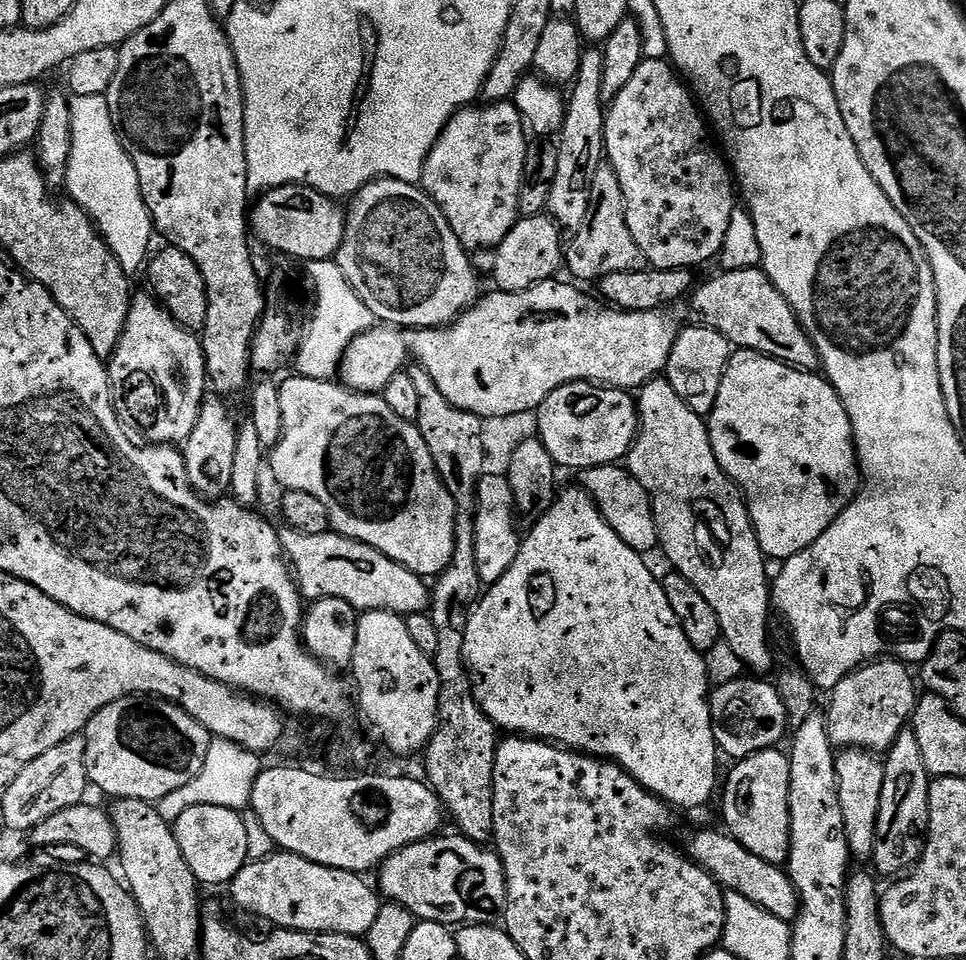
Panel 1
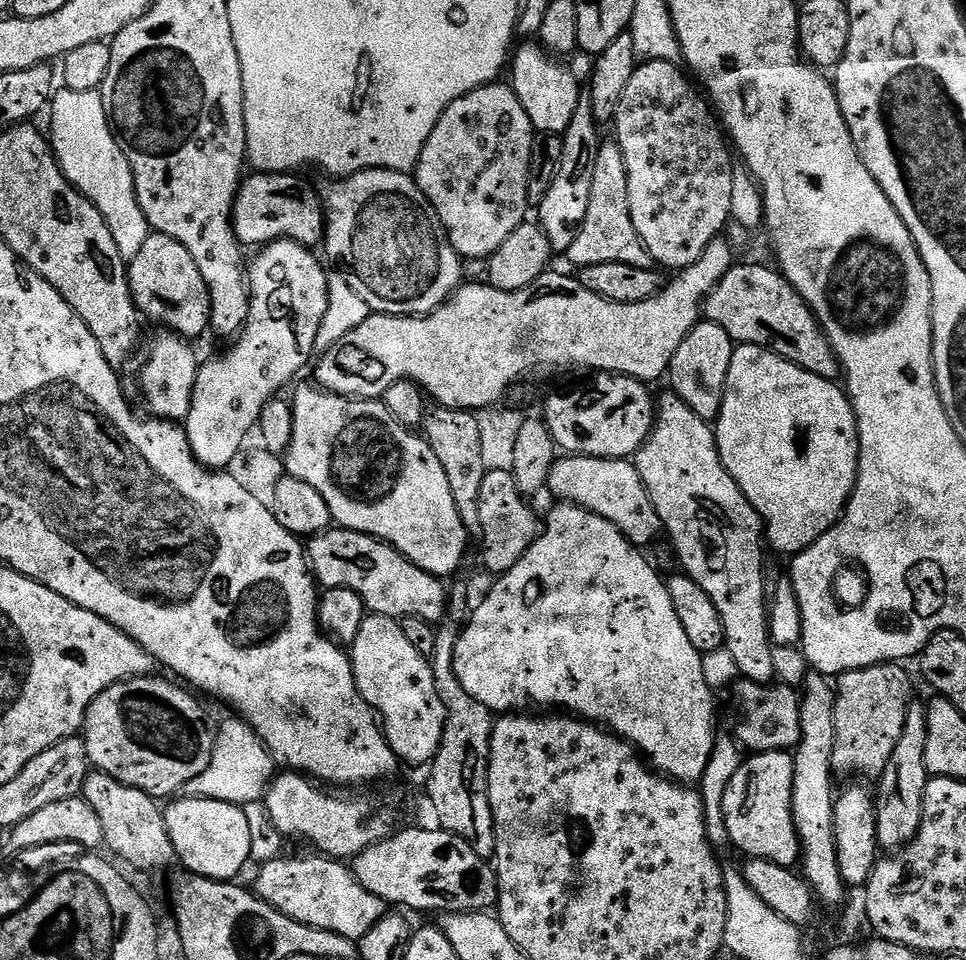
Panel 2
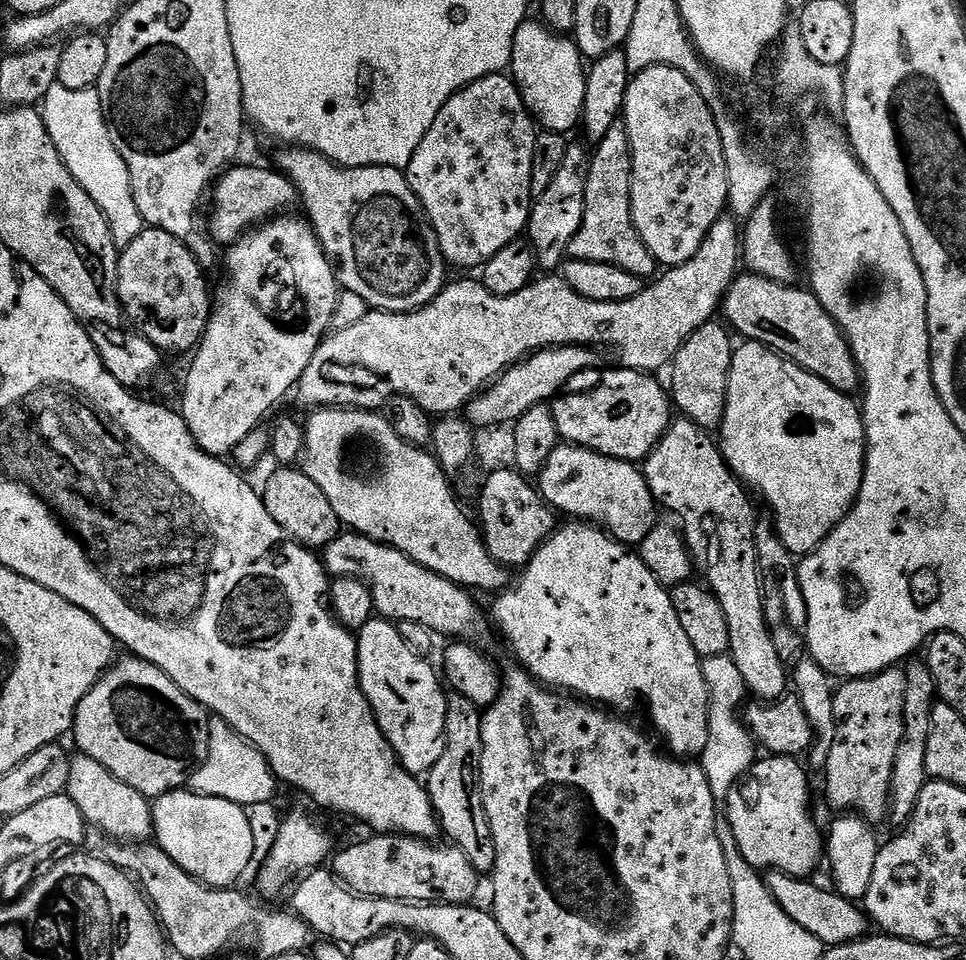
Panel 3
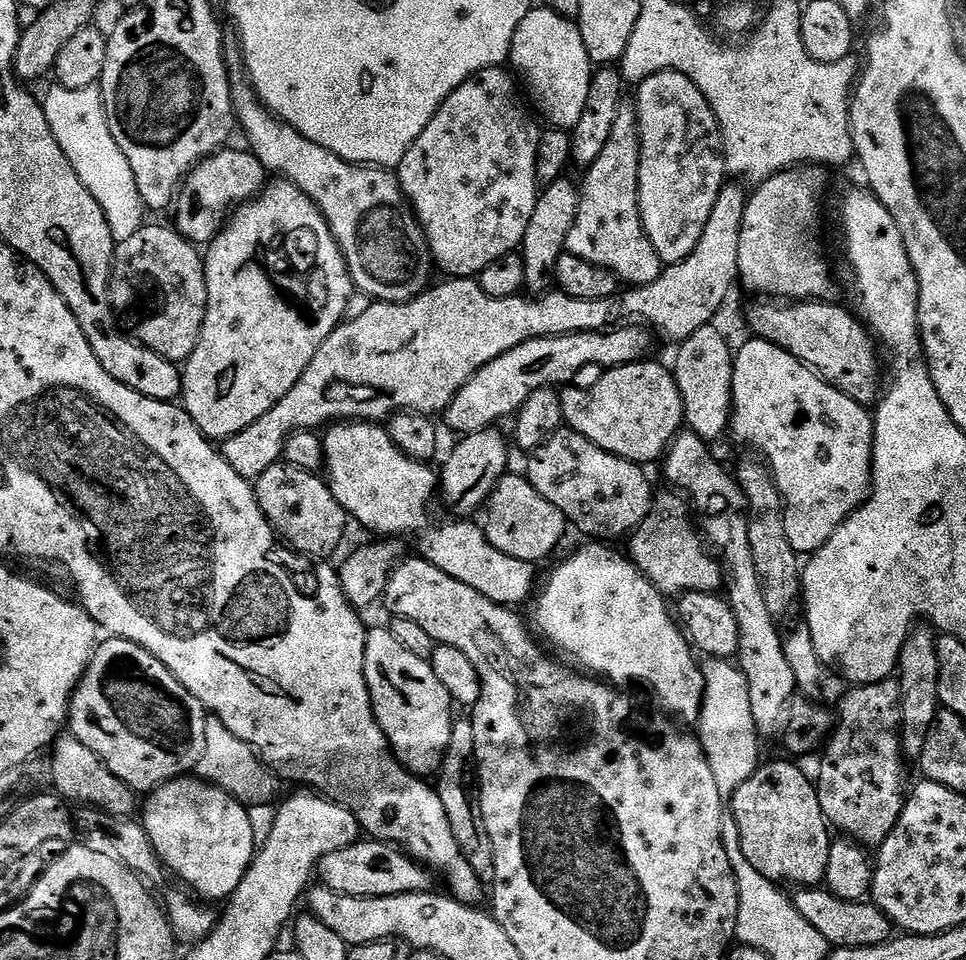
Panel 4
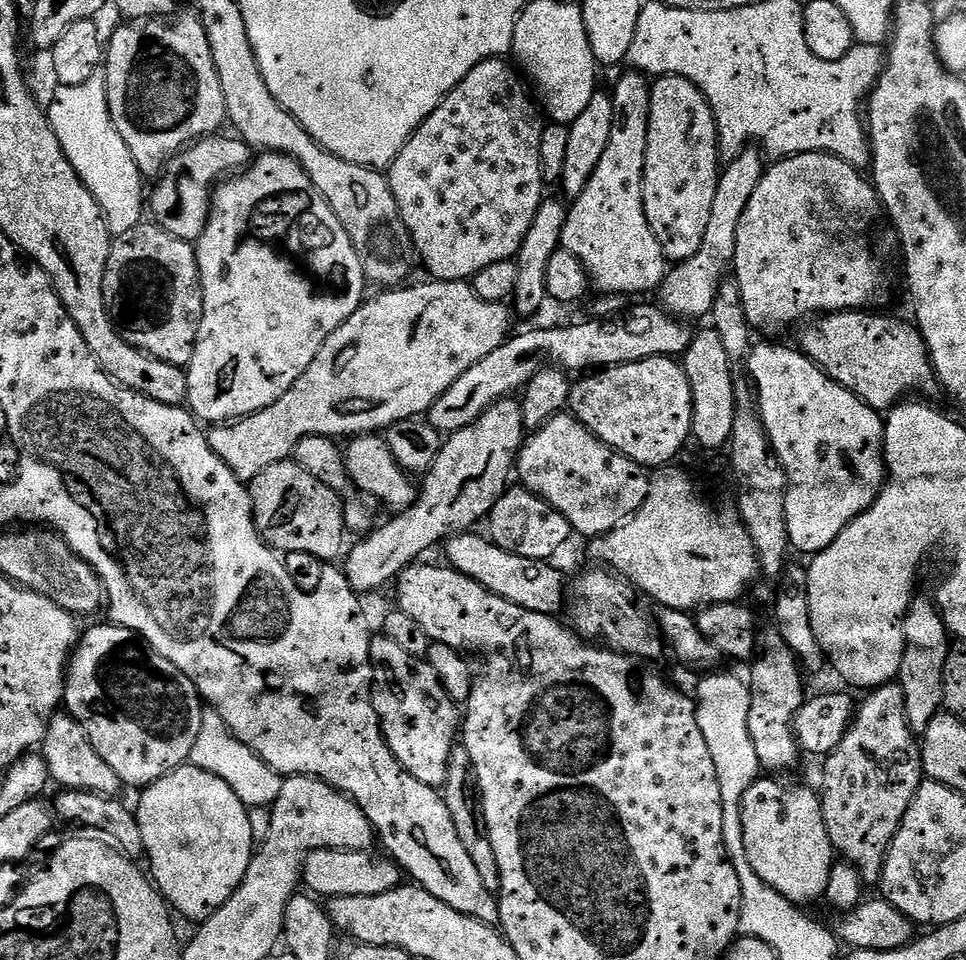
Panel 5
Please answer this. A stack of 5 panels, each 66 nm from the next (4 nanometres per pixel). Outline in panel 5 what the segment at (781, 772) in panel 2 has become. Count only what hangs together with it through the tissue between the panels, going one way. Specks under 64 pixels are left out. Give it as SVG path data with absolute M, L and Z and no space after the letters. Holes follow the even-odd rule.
M761 778L746 790L746 798L742 798L742 838L746 842L746 859L750 867L756 871L758 878L766 882L782 898L797 906L809 906L823 897L826 886L830 882L830 870L834 863L834 849L830 842L830 834L826 834L826 822L820 805L821 797L816 796L808 788L798 784L783 784L780 778Z

